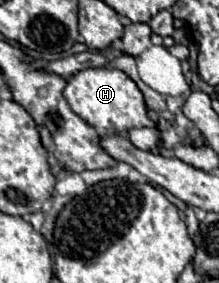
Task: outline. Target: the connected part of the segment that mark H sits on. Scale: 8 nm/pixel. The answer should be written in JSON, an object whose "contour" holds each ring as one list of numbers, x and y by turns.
{"contour":[[99,67,99,69,83,69,67,79,65,87,65,99,69,107,91,127,107,133,125,133,133,127,151,127,155,125,149,115,143,101,143,93,139,87,119,69,111,67]]}

